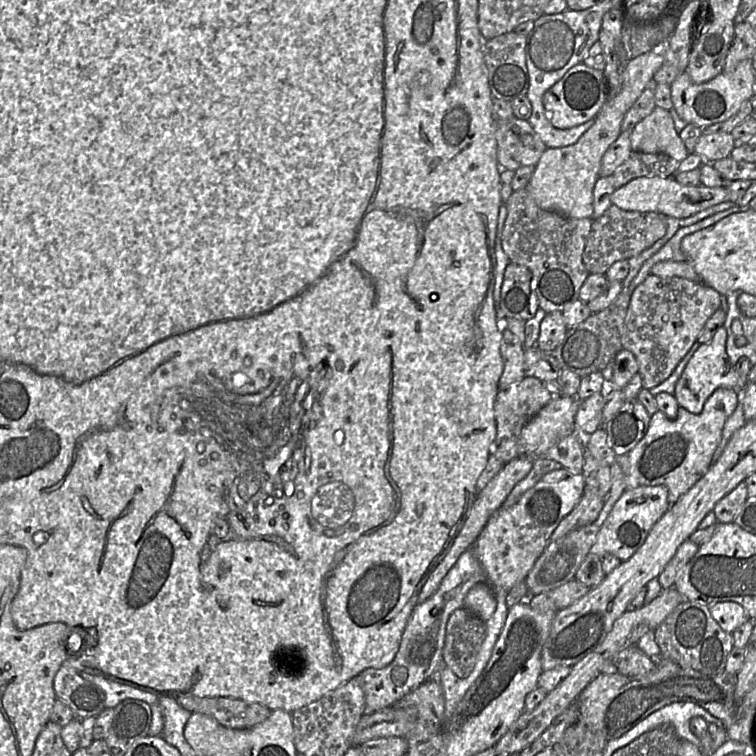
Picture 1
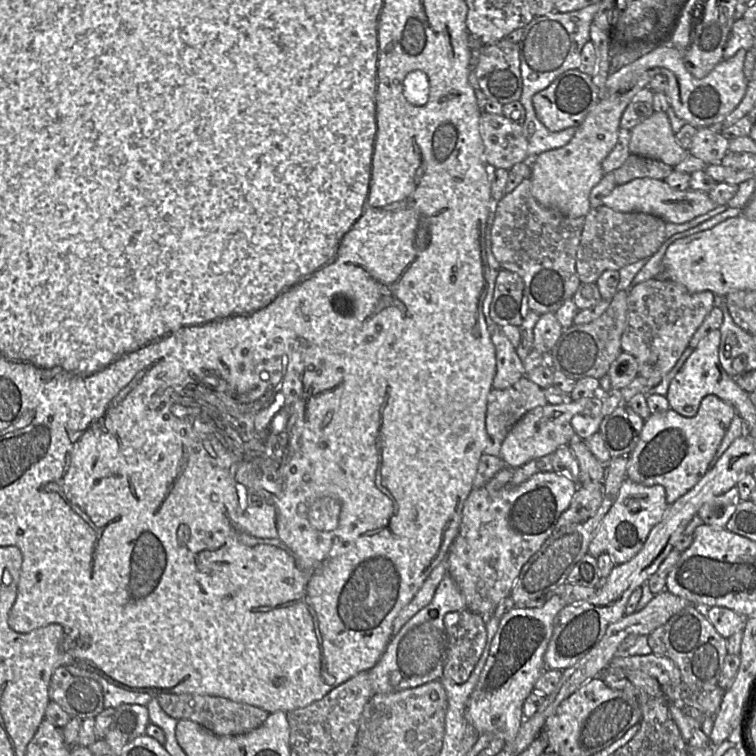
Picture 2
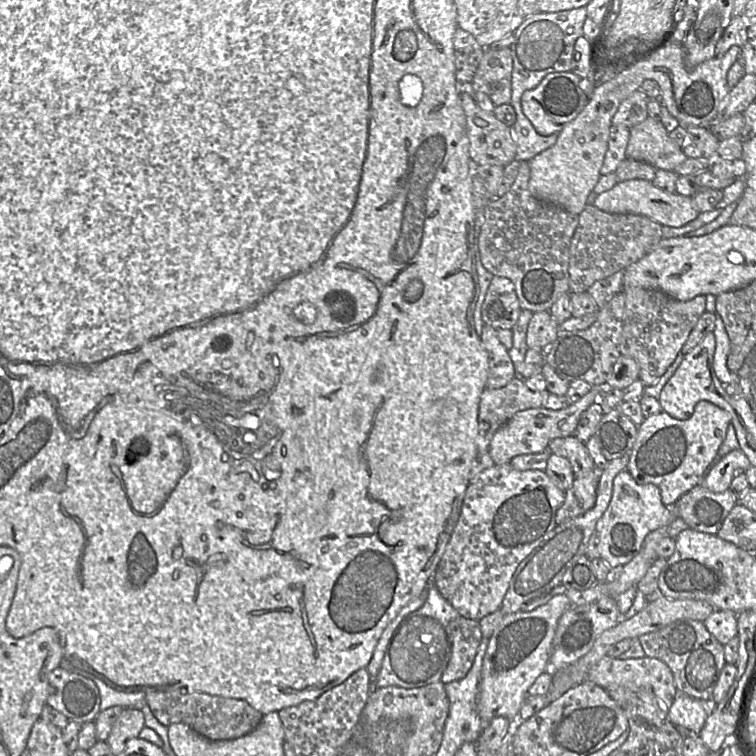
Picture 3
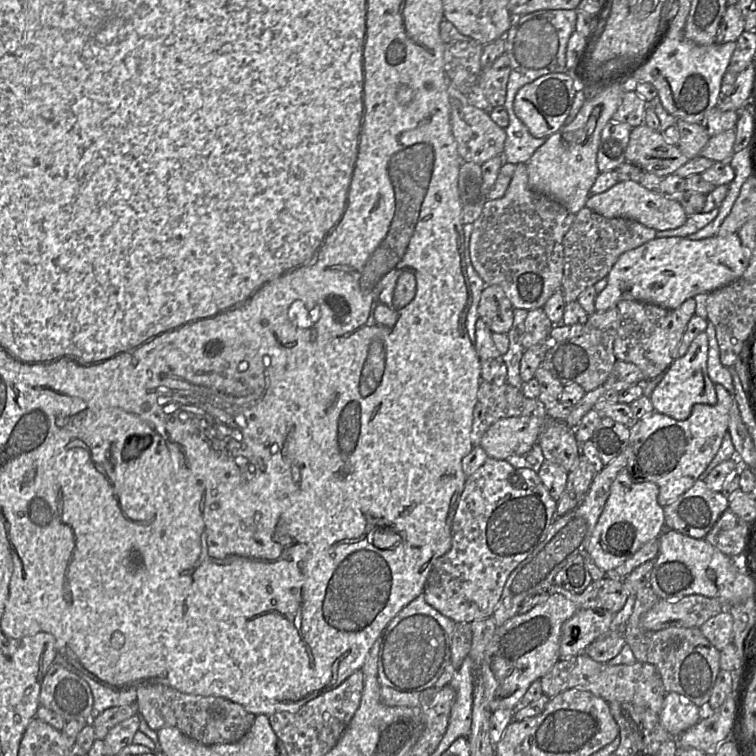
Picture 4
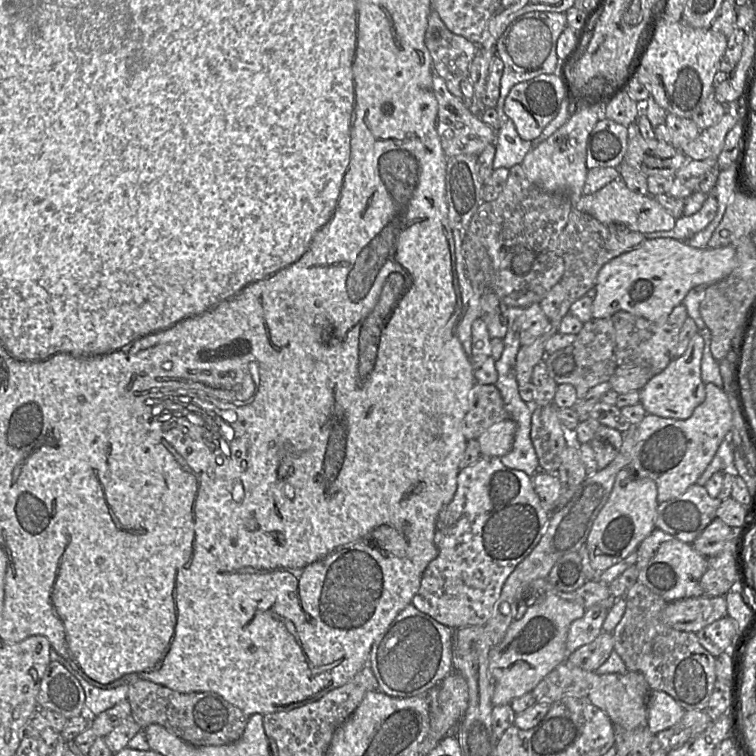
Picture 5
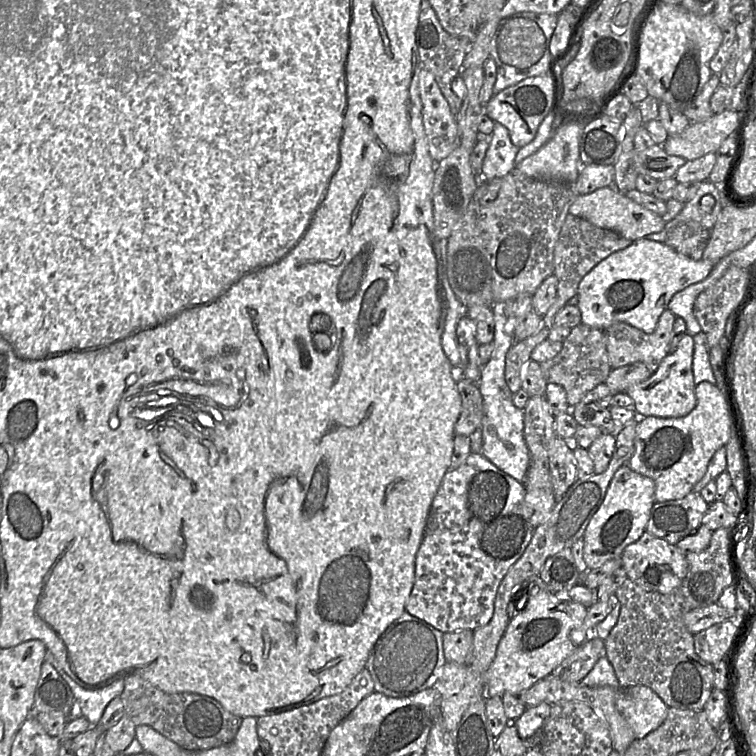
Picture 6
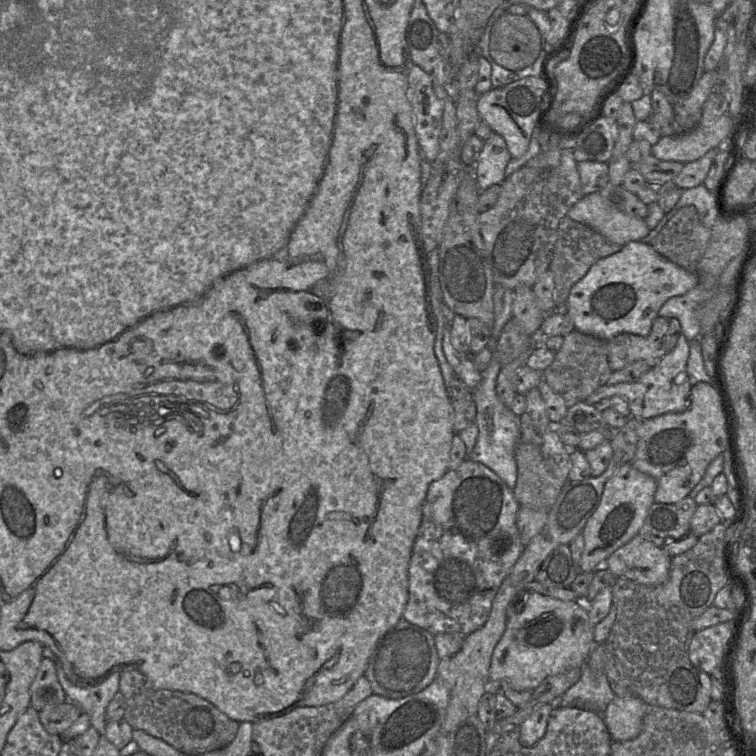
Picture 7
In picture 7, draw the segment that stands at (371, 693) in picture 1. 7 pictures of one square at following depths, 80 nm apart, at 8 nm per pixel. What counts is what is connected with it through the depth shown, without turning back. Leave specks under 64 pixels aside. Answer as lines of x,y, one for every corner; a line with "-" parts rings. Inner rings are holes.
400,618
377,643
369,658
364,675
369,680
372,693
391,699
404,698
416,694
430,685
437,678
440,658
435,647
435,635

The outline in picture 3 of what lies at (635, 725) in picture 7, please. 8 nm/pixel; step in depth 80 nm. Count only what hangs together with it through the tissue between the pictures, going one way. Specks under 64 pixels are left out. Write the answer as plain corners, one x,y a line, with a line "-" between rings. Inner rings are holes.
677,690
672,705
668,708
668,718
676,727
690,730
690,733
699,733
703,728
708,714
701,701
692,698

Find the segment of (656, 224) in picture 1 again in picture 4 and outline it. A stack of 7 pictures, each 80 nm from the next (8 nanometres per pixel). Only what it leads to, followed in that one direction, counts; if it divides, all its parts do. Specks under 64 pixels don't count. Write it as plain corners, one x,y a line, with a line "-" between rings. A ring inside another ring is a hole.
583,207
563,238
564,270
561,289
569,304
589,287
607,277
618,258
625,252
656,239
657,230
625,218
606,218

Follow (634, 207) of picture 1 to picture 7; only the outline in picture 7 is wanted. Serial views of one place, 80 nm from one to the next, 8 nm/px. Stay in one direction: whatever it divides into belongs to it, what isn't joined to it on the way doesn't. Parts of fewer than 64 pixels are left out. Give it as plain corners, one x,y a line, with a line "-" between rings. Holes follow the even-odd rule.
598,192
586,195
575,203
567,217
589,226
612,243
621,246
641,241
650,232
644,219
612,209

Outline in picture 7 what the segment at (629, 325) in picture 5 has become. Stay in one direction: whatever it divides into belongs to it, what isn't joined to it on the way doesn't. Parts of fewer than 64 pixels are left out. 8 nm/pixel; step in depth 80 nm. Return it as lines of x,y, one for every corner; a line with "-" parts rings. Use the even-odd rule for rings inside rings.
657,317
647,336
622,333
607,342
608,364
612,371
620,370
627,365
644,361
654,367
666,355
666,333
669,319

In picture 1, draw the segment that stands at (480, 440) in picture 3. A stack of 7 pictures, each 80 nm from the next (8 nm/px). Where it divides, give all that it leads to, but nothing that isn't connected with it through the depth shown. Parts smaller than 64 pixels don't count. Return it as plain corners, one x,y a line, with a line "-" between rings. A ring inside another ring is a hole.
526,375
520,382
507,389
499,389
494,404
497,432
489,448
490,455
502,460
504,464
518,457
519,436
522,428
552,399
553,395
545,382
531,375

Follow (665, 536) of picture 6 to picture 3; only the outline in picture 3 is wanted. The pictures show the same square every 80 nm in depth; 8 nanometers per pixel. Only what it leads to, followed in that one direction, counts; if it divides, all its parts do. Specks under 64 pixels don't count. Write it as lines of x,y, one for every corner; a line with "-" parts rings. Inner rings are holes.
699,484
682,495
670,508
674,516
681,518
688,528
716,534
737,501
738,496
730,489
715,493

